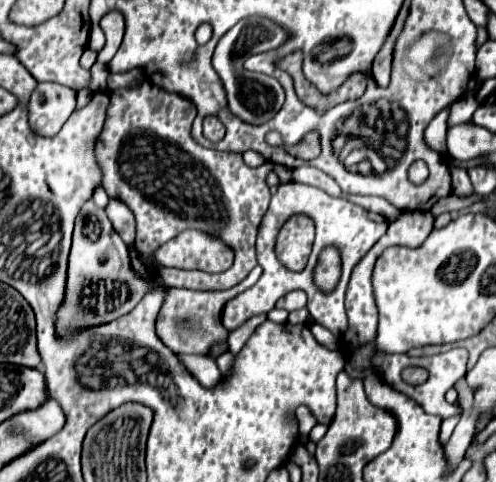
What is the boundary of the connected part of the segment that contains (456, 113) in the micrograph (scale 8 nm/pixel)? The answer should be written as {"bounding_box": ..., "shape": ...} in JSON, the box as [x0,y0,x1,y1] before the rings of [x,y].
{"bounding_box":[447,95,477,127],"shape":[[[463,95],[459,97],[453,105],[451,105],[451,113],[447,119],[447,127],[455,125],[455,123],[465,123],[471,119],[473,111],[477,109],[477,99],[473,95]]]}

